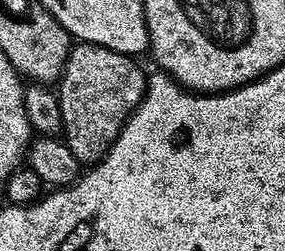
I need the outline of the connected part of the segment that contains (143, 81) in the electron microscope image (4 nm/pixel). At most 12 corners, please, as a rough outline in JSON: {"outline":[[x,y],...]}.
{"outline":[[70,45],[56,87],[78,164],[101,161],[143,100],[146,71]]}

